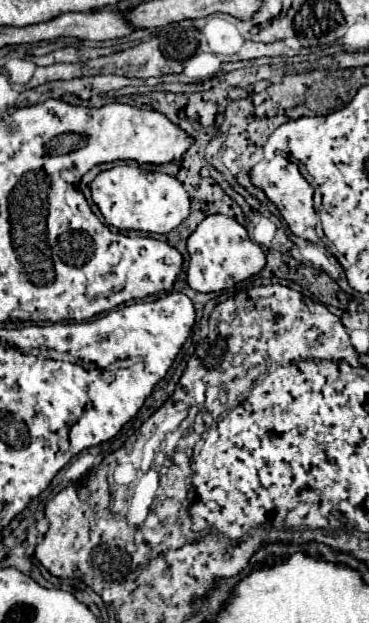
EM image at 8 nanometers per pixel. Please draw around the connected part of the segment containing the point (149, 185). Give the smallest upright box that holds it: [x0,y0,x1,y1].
[90,165,190,233]

